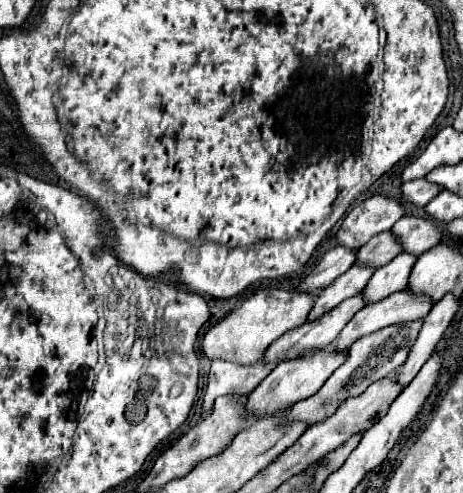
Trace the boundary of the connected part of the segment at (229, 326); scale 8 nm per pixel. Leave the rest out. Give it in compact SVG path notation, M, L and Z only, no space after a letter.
M258 290L246 302L242 302L240 308L236 308L206 332L202 342L204 356L210 360L226 360L242 366L256 364L272 342L276 342L288 330L294 330L296 326L302 326L306 322L306 314L310 312L314 298L316 296L312 294L296 294L296 290Z

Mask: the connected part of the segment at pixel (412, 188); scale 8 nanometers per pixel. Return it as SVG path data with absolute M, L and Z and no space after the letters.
M424 178L422 180L410 180L410 182L404 182L400 192L402 192L402 198L412 202L414 206L426 206L426 202L430 202L430 198L434 198L442 188L426 182Z

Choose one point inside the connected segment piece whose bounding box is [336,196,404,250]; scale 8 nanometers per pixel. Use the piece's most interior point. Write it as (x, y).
(375, 215)

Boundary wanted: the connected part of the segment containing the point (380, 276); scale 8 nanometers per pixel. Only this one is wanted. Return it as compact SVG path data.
M398 254L392 262L378 268L362 290L362 298L366 304L376 304L388 298L394 292L406 288L406 278L410 276L410 266L414 266L414 256Z

